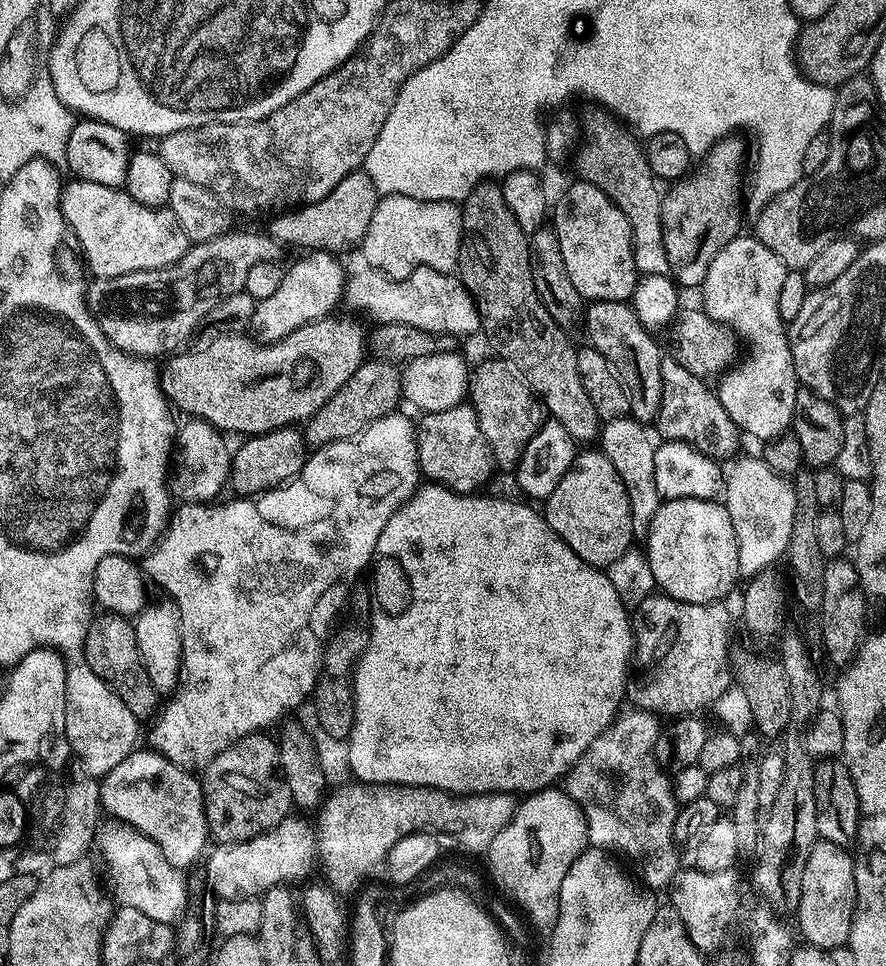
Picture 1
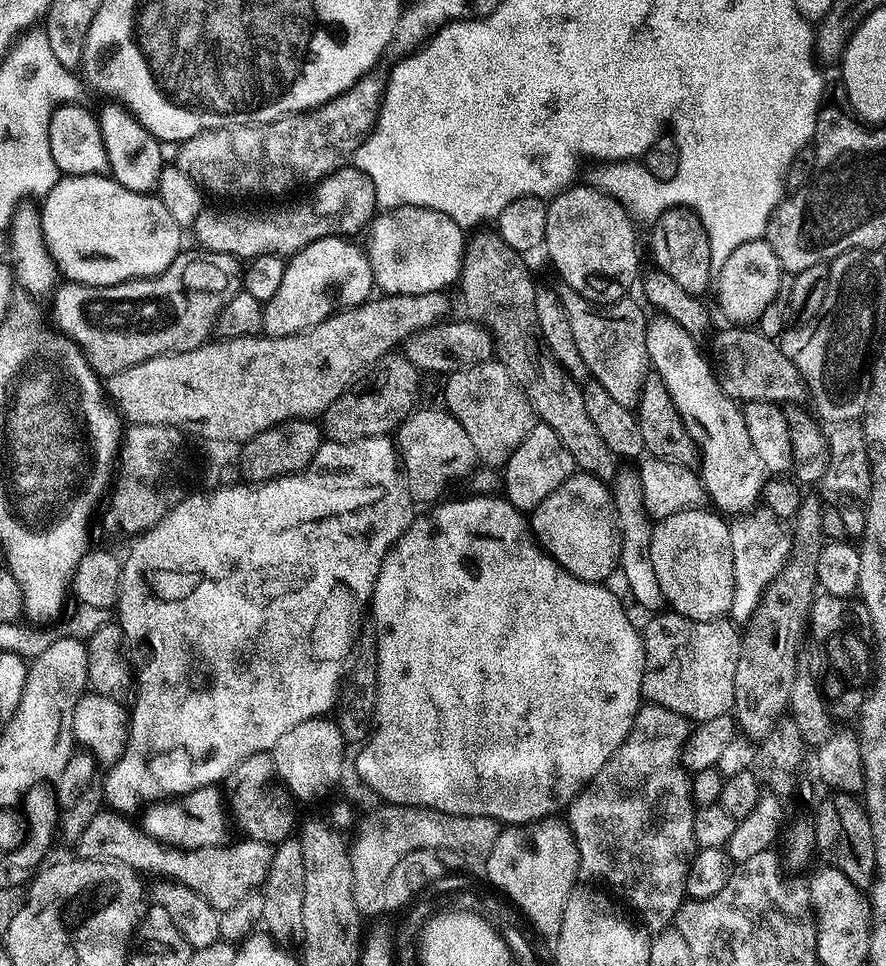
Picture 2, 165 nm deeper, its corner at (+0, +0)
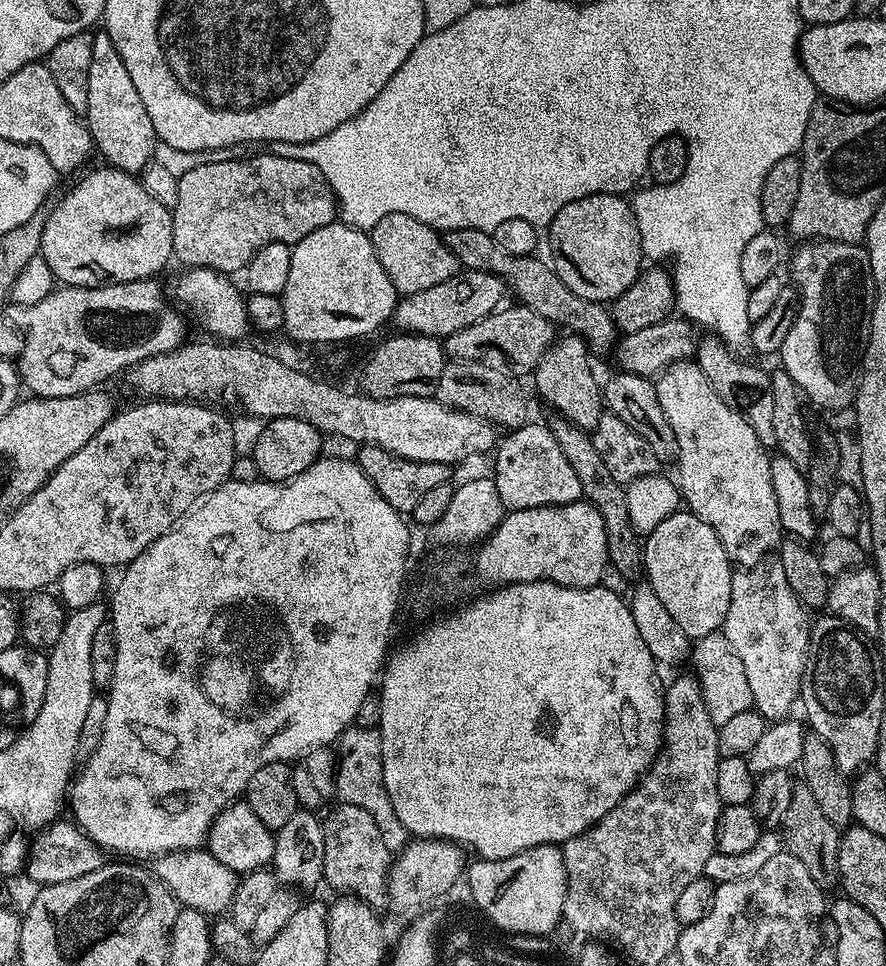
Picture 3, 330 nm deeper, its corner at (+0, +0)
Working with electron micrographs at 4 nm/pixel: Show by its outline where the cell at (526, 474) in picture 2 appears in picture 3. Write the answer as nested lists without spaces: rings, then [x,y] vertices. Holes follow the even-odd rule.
[[[527,422],[513,428],[508,436],[499,441],[494,449],[496,456],[496,473],[494,479],[498,498],[505,509],[541,508],[555,504],[569,504],[581,499],[584,495],[582,482],[578,482],[578,474],[574,474],[574,466],[566,462],[566,454],[562,454],[562,446],[554,438],[551,427]]]

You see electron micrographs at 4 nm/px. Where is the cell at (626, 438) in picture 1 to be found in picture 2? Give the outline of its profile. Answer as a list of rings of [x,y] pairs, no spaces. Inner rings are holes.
[[[632,466],[624,467],[617,471],[616,479],[610,486],[612,506],[616,509],[616,526],[620,529],[620,563],[618,567],[626,574],[629,583],[629,597],[632,600],[636,599],[637,604],[648,610],[648,613],[654,614],[665,607],[658,576],[649,557],[654,522],[645,509],[639,471]]]

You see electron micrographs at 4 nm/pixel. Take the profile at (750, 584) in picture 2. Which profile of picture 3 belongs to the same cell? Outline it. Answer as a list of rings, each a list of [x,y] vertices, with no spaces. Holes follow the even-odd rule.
[[[761,562],[732,573],[730,610],[726,610],[723,634],[734,654],[746,666],[752,703],[768,722],[785,719],[802,696],[804,663],[808,660],[809,613],[786,582],[779,562]]]

